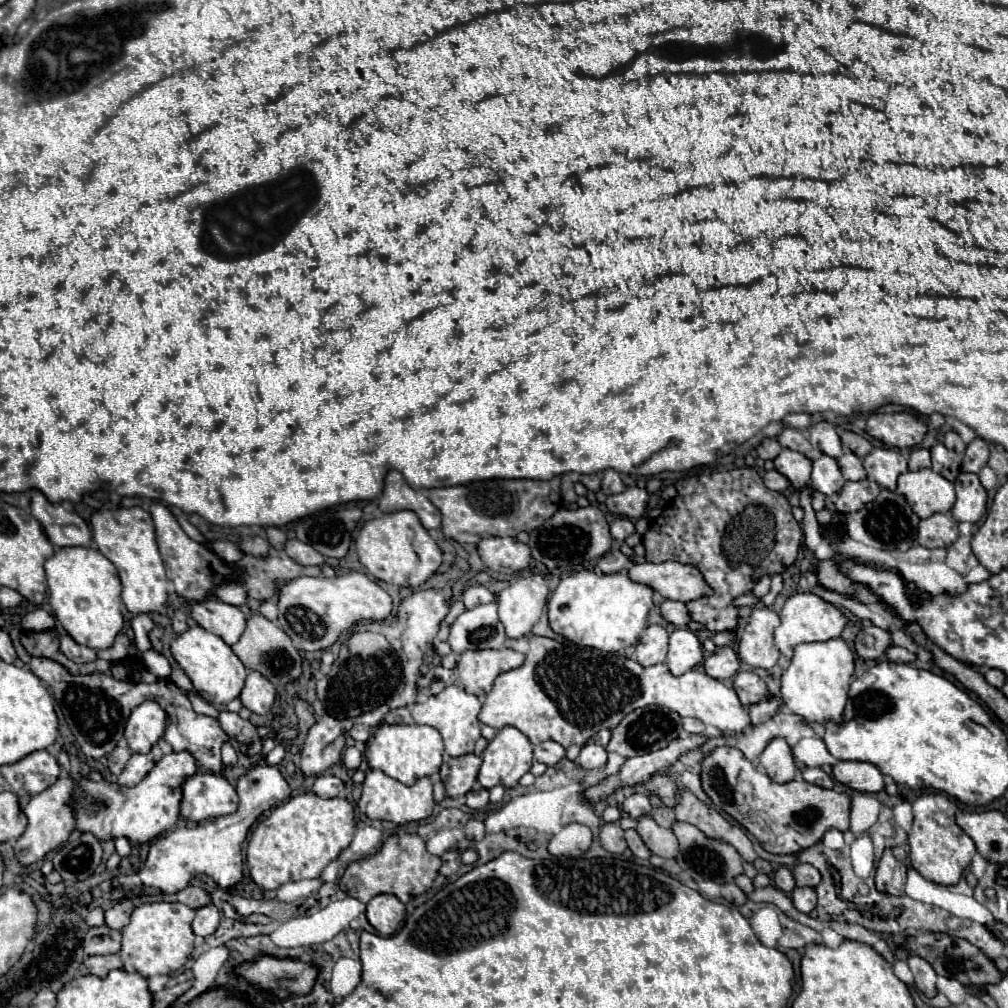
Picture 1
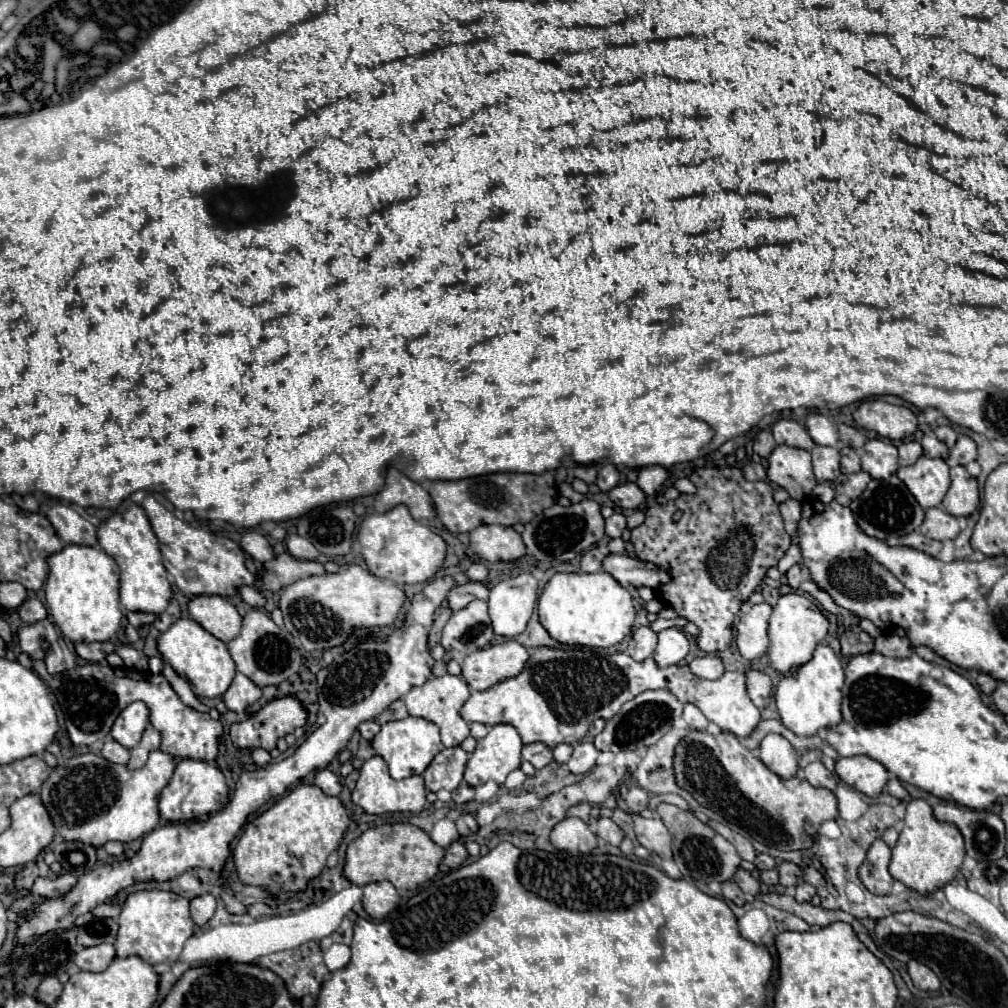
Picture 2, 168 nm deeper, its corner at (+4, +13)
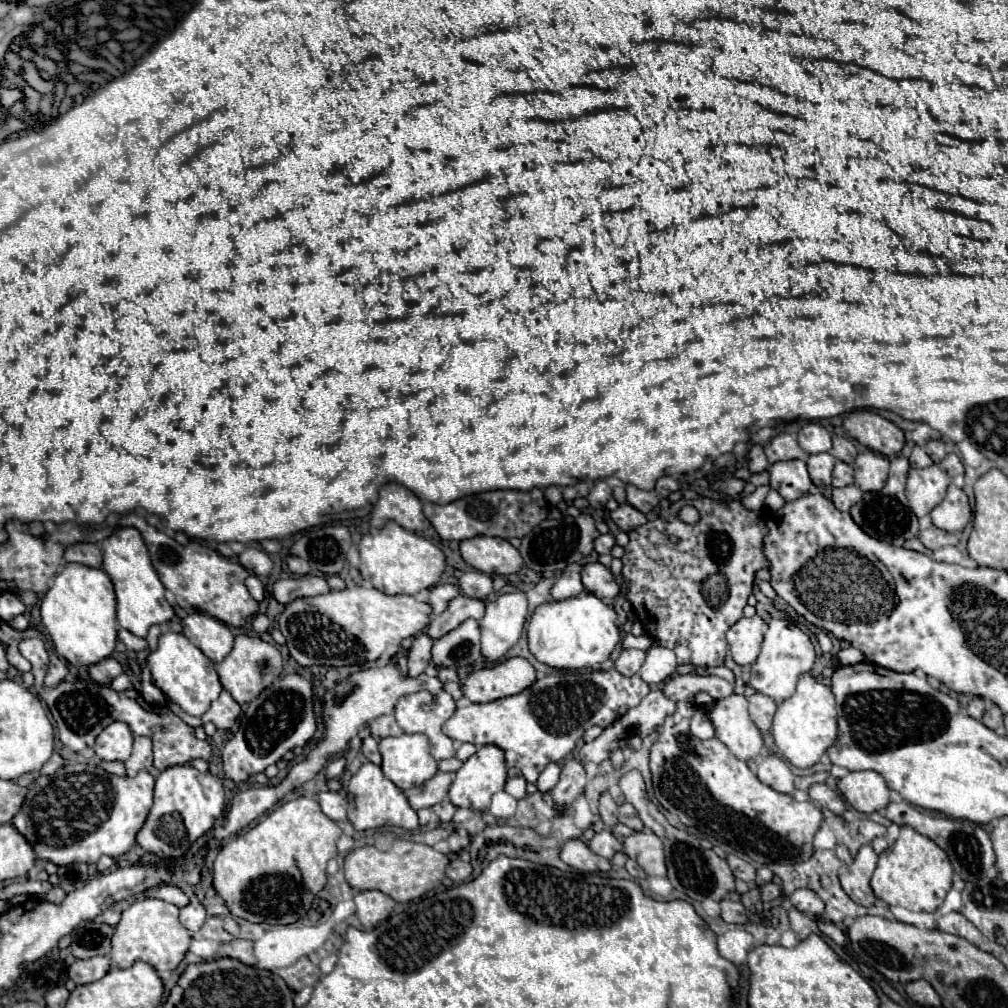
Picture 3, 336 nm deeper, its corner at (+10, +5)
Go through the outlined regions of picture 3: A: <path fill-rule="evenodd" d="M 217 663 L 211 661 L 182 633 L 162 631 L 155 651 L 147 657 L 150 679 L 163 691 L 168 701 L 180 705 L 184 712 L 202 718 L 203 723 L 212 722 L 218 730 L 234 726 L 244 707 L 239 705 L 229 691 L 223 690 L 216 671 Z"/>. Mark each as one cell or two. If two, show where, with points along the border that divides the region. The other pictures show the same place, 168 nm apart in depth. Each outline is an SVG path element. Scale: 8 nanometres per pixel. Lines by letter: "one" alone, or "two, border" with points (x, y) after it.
A: two, border (223, 690), (211, 703), (201, 716)

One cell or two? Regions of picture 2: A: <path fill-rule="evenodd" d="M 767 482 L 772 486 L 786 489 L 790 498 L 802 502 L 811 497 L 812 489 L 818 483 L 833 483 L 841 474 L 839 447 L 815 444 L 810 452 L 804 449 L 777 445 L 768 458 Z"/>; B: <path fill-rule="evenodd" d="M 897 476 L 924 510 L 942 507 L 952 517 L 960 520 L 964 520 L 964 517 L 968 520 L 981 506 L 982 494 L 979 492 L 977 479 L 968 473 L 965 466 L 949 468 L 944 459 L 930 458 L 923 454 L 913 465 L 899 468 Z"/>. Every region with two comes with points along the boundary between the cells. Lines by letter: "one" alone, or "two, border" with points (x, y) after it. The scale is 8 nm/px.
A: two, border (810, 452), (812, 471), (819, 482)
B: two, border (951, 468), (949, 471), (949, 487), (940, 503), (941, 506)

